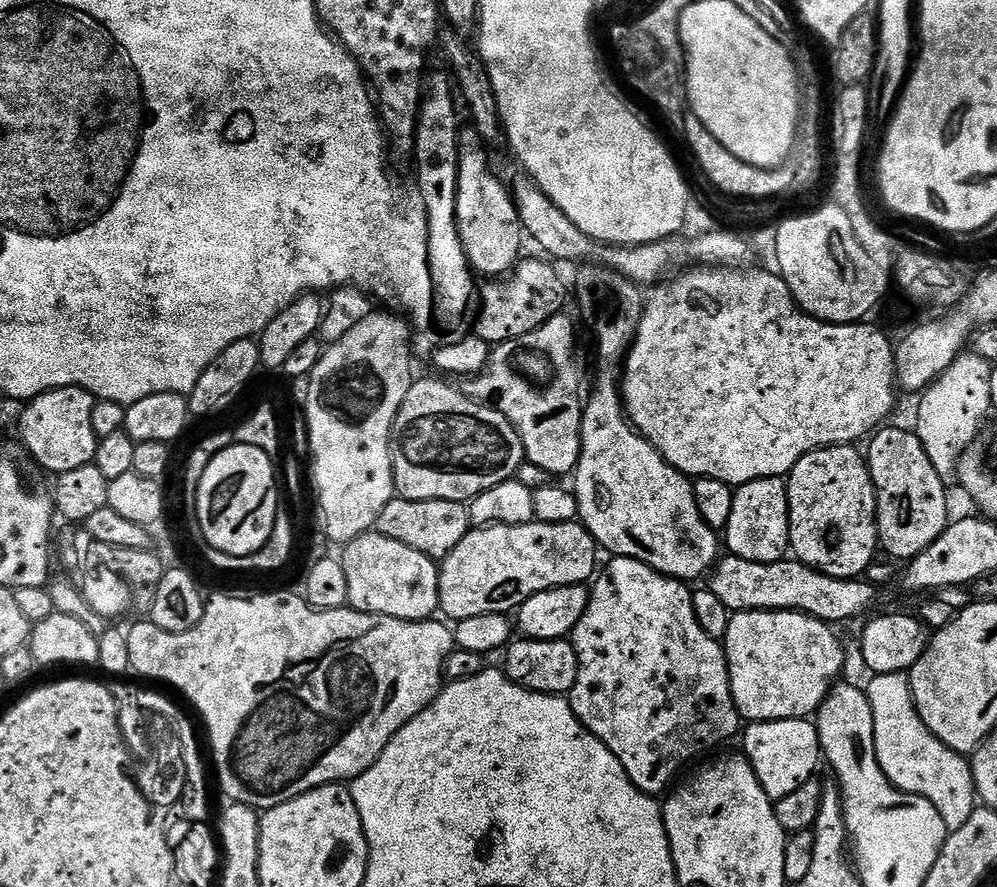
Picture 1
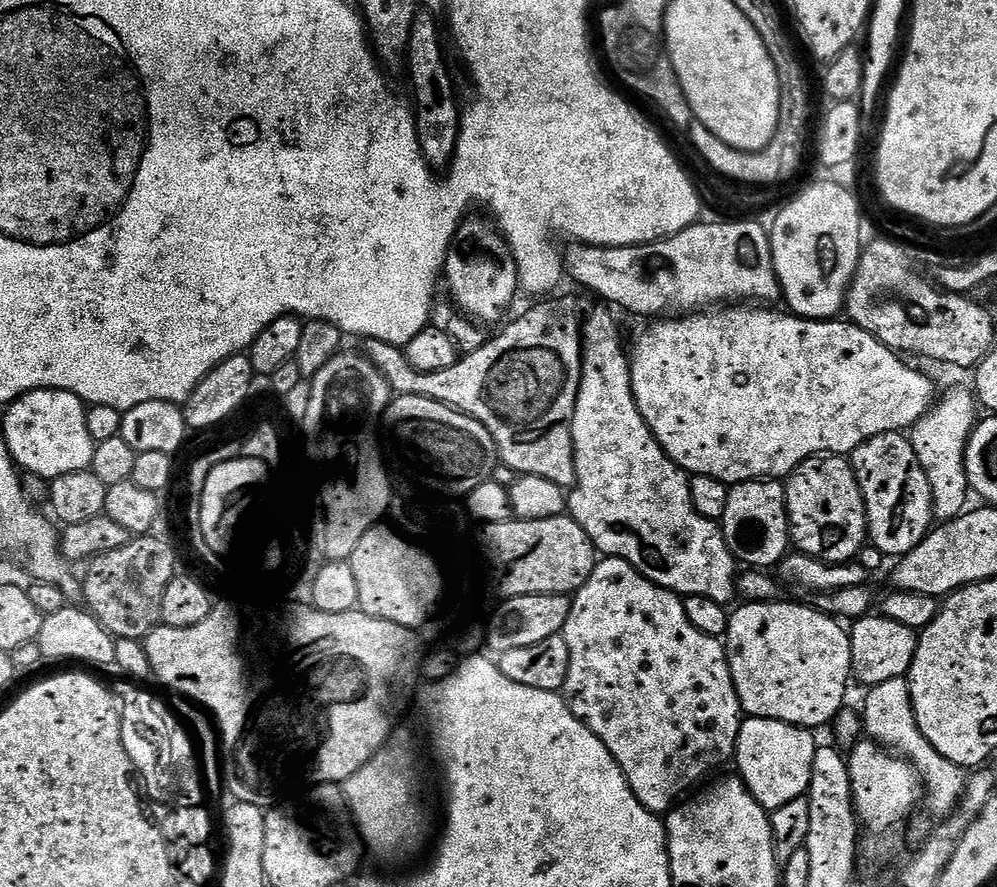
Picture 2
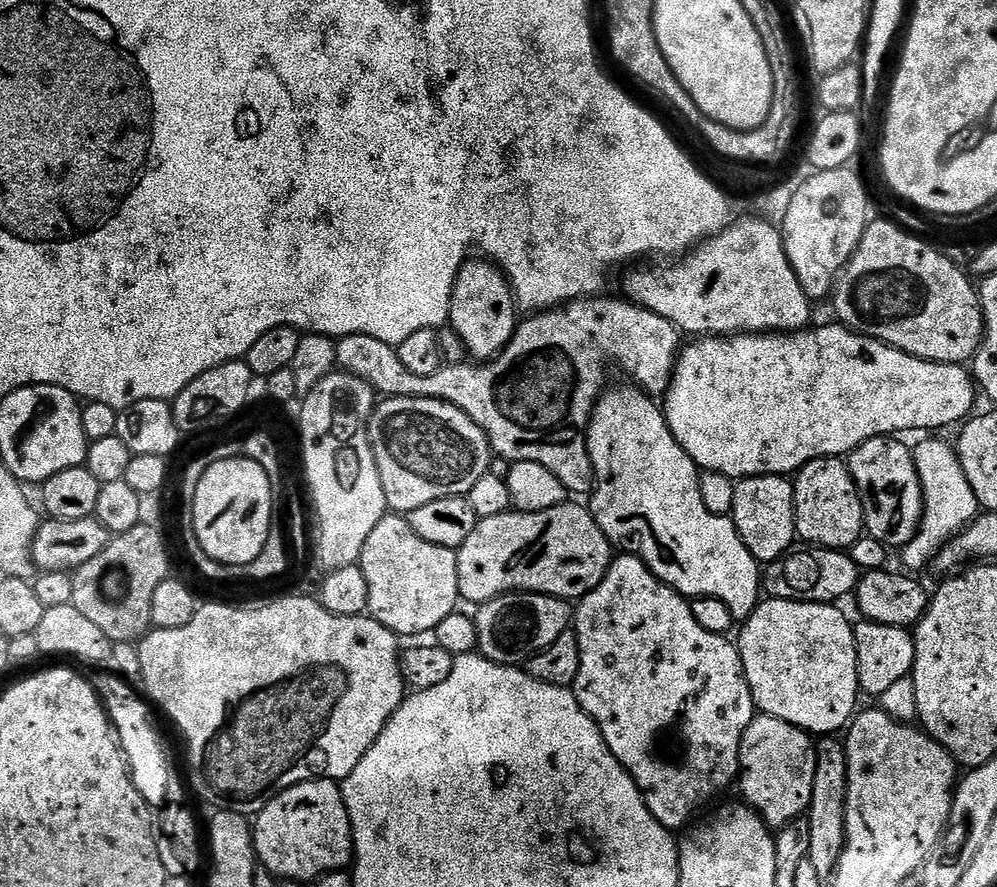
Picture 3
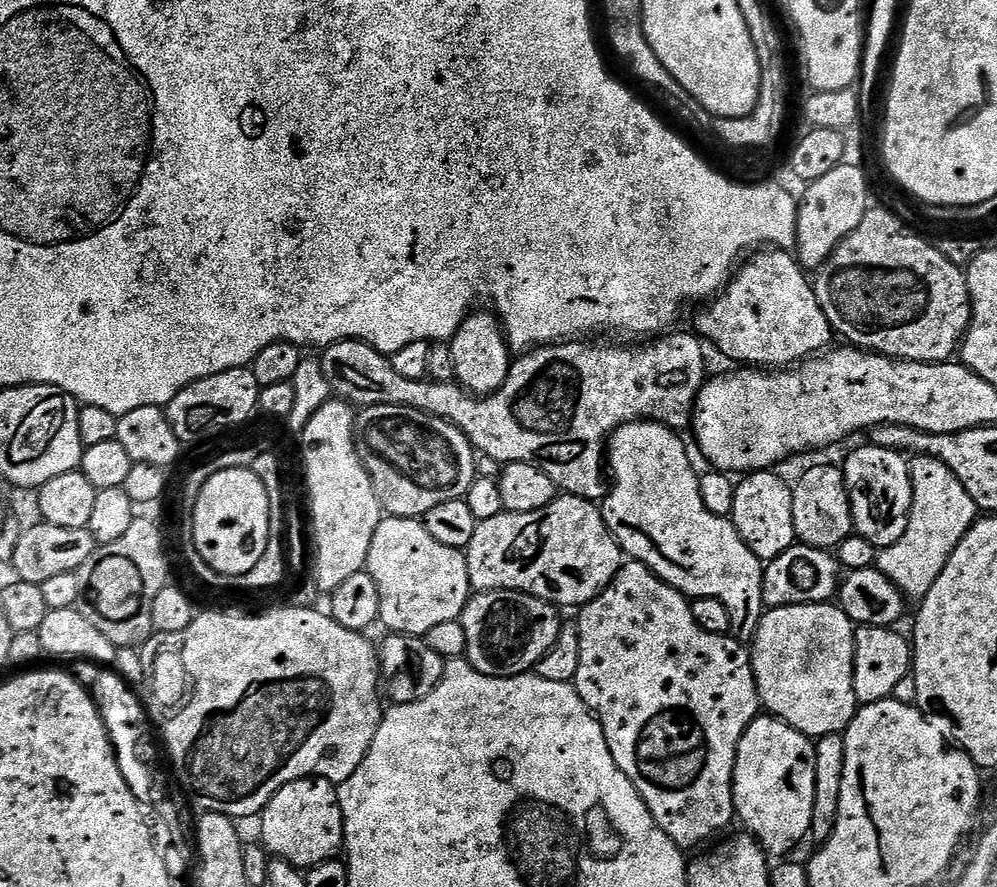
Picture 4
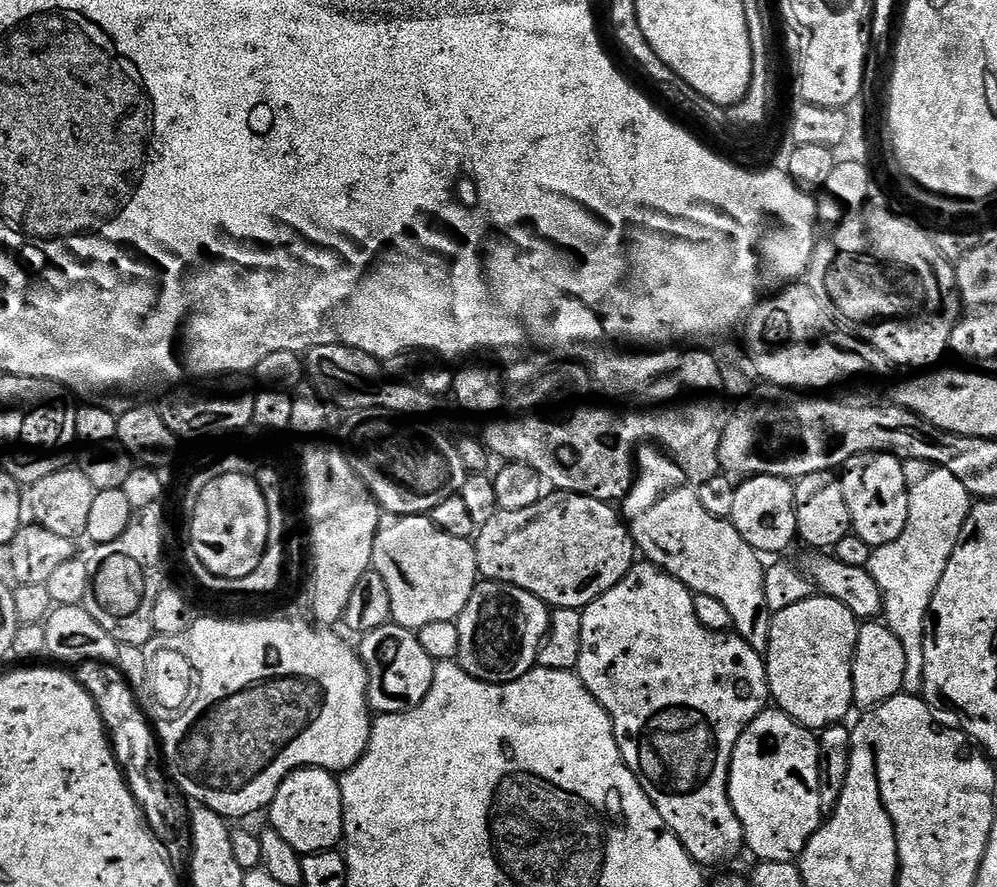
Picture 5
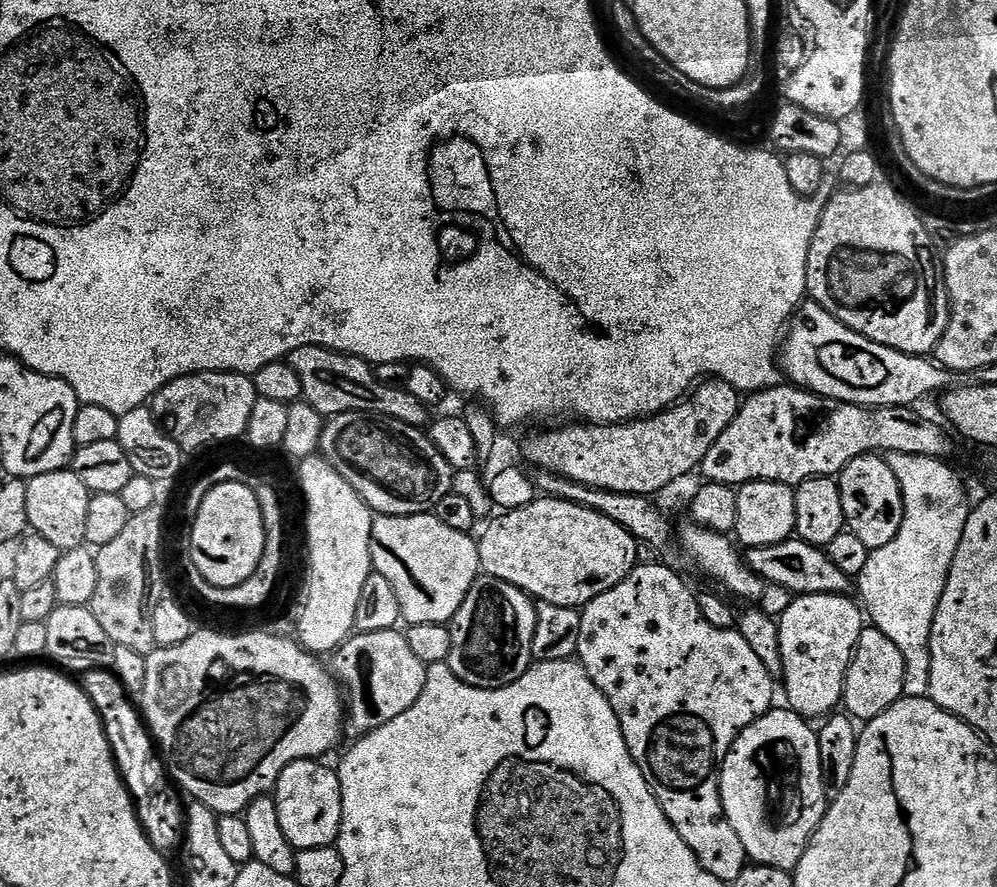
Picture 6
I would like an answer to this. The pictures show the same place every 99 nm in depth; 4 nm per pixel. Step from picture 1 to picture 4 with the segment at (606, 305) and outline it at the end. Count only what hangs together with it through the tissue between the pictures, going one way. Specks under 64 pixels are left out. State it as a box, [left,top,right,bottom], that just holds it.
[602,420,766,642]

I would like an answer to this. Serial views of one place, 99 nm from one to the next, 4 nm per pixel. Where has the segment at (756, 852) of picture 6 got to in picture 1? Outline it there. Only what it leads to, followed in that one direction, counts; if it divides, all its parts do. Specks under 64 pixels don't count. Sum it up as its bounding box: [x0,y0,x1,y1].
[743,719,822,802]

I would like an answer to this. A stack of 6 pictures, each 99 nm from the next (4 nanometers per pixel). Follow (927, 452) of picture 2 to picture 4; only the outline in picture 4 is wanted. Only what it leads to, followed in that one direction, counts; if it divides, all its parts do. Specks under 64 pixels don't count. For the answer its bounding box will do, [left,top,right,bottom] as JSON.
[875,456,978,598]

